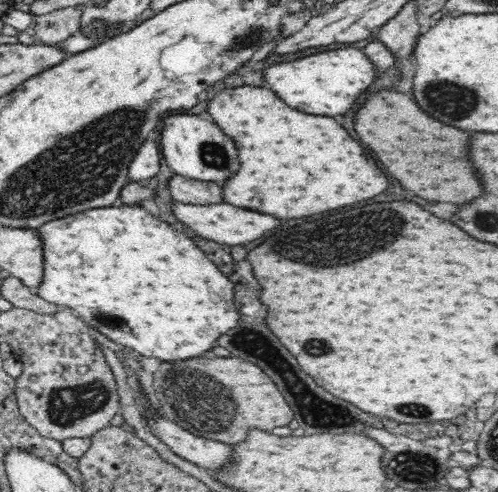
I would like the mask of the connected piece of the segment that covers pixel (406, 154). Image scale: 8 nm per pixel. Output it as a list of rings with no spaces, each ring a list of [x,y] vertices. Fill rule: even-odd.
[[[378,90],[368,94],[360,108],[354,112],[354,130],[364,146],[376,152],[388,174],[402,182],[404,190],[410,190],[424,200],[452,204],[464,204],[482,194],[482,186],[466,158],[468,132],[450,128],[424,114],[406,94],[396,90]],[[416,164],[420,168],[414,168]]]

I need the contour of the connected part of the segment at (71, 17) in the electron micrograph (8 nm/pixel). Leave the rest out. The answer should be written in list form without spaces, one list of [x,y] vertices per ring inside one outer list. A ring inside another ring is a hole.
[[[79,4],[48,14],[35,15],[35,35],[45,44],[56,46],[81,28],[81,14],[85,5]]]

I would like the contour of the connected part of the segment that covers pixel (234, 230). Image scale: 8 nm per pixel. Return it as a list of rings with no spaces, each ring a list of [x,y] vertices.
[[[174,201],[171,206],[174,216],[179,220],[179,224],[184,224],[186,228],[194,230],[196,234],[200,234],[202,238],[220,242],[220,244],[246,244],[252,242],[260,236],[266,236],[268,232],[276,230],[280,226],[278,218],[272,216],[264,216],[260,212],[250,212],[250,210],[242,210],[233,204],[226,202],[220,204],[197,205],[197,204],[184,204]]]

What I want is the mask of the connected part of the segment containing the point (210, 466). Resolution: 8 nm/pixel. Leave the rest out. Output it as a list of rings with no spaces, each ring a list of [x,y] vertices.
[[[162,413],[156,414],[154,418],[147,418],[146,422],[152,434],[174,454],[209,472],[219,471],[219,468],[232,462],[233,450],[229,444],[196,436]]]

